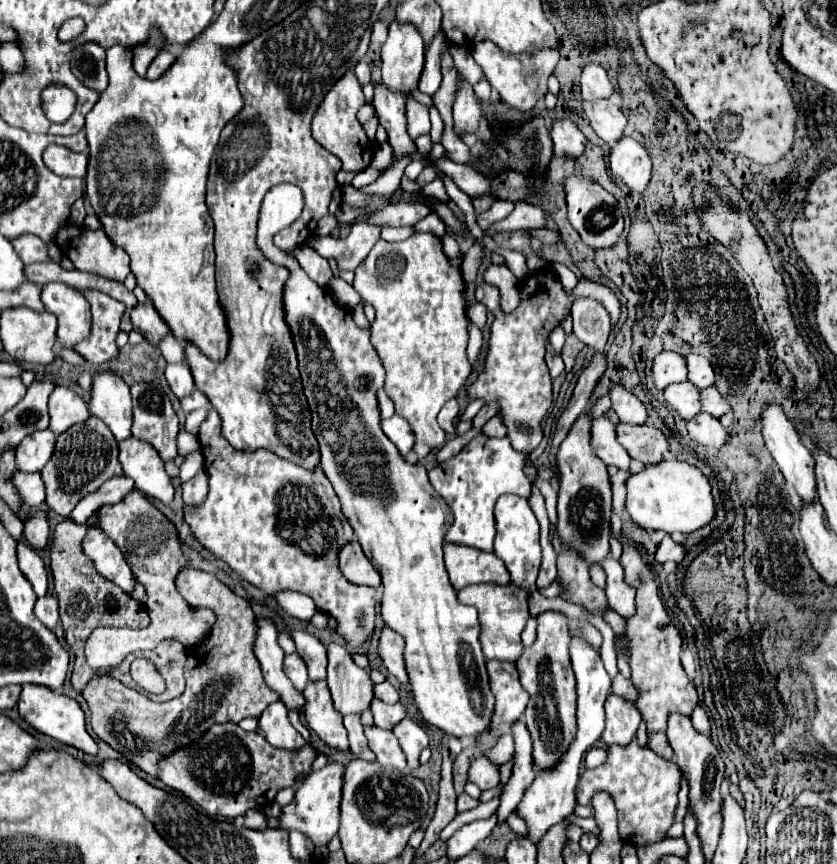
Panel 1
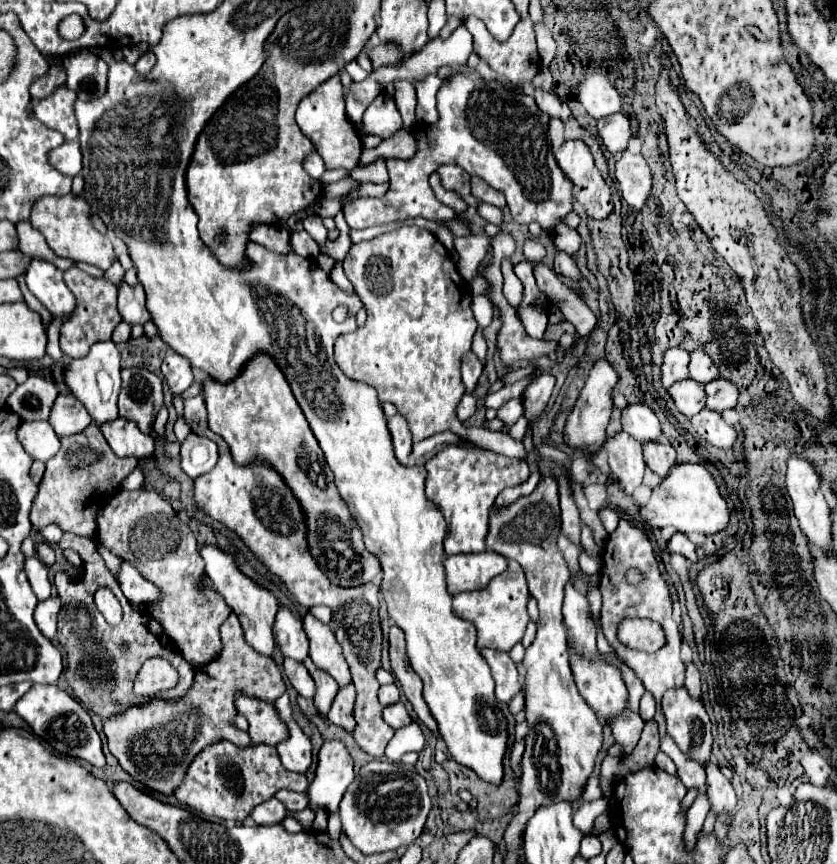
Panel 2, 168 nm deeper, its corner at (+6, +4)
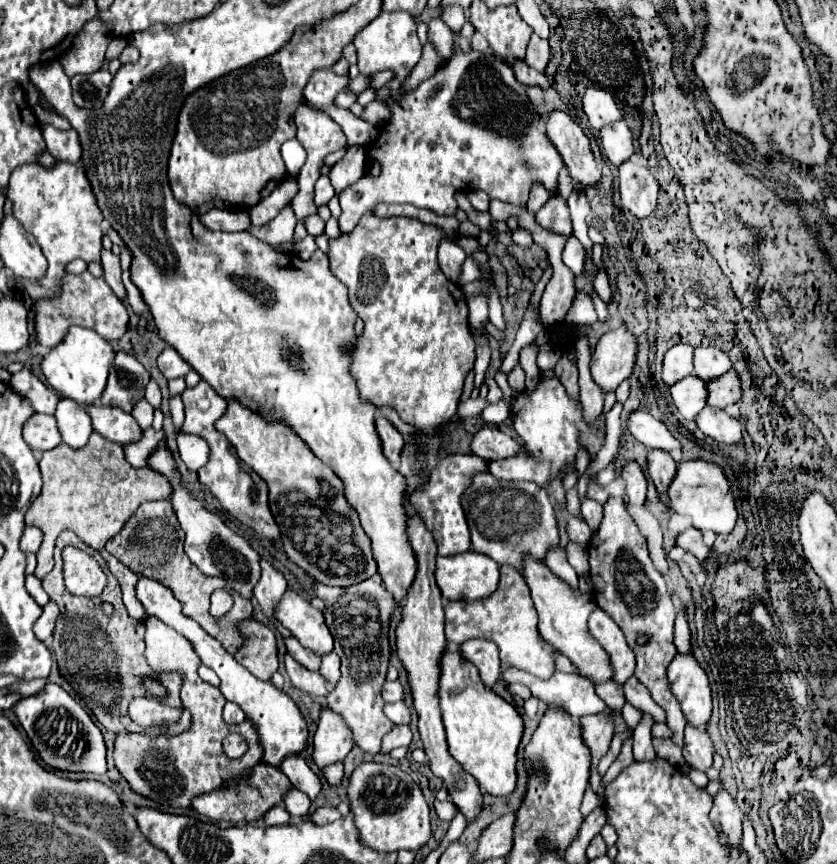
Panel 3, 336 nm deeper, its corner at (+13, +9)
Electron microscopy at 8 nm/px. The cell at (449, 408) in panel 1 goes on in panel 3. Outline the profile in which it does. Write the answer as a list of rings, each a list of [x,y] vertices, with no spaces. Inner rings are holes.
[[[478,397],[476,399],[470,398],[470,401],[466,401],[464,405],[460,405],[457,413],[465,419],[478,421],[481,413],[485,407],[490,405],[487,398]]]

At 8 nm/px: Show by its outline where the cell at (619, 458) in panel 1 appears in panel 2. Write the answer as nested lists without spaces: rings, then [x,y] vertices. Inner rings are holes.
[[[617,432],[613,436],[607,436],[603,450],[609,456],[609,468],[621,482],[623,490],[627,494],[633,494],[633,490],[641,484],[645,472],[641,444],[635,442],[635,438],[631,438],[629,434]]]

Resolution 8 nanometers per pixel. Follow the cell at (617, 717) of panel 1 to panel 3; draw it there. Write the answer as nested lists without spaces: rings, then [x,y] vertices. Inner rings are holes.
[[[530,555],[522,557],[522,569],[520,575],[524,577],[530,597],[538,611],[538,631],[540,635],[552,643],[562,655],[566,655],[584,675],[590,677],[596,685],[612,679],[612,667],[606,651],[598,645],[598,641],[588,631],[588,615],[592,613],[592,593],[582,593],[578,589],[572,589],[570,585],[564,585],[560,577],[554,577],[554,573],[548,569],[548,565],[540,559],[534,559]]]

